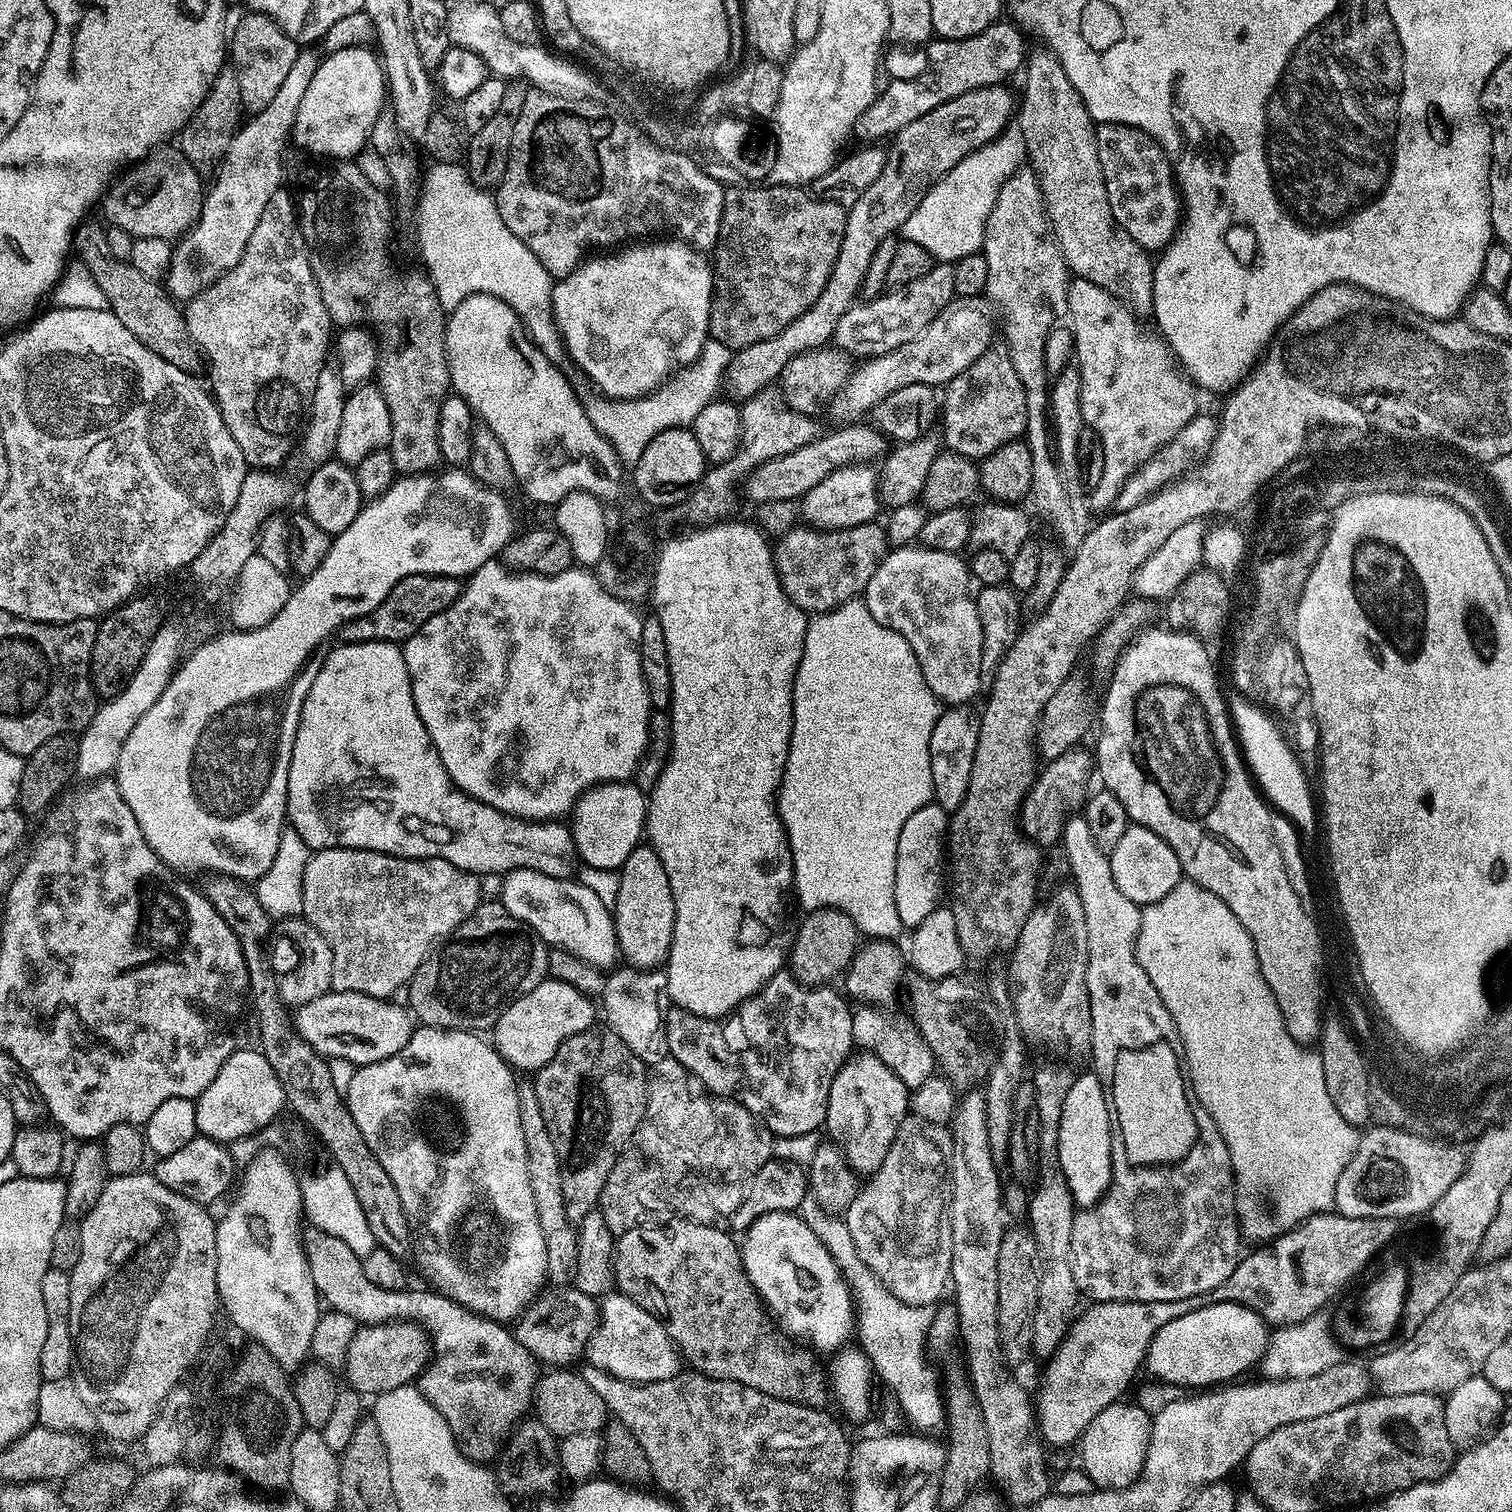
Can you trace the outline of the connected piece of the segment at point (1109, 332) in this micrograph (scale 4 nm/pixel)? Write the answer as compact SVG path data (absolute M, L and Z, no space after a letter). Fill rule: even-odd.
M1076 278L1068 285L1068 318L1070 321L1070 340L1076 344L1076 368L1080 371L1080 418L1100 439L1102 446L1102 478L1098 486L1091 489L1090 504L1093 509L1111 509L1124 483L1126 483L1186 422L1198 414L1196 408L1195 383L1182 371L1181 365L1164 337L1151 327L1140 329L1137 313L1114 294L1094 286L1094 282Z

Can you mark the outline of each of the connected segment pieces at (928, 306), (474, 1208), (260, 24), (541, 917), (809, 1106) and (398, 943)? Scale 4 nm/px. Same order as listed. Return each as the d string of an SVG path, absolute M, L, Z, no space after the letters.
M948 262L933 263L932 269L918 282L910 282L905 288L885 291L883 294L873 295L863 302L853 304L846 314L842 314L842 322L838 322L838 330L834 337L835 347L841 352L848 353L849 357L871 358L890 354L890 350L898 350L898 346L906 346L956 296L954 290L954 267Z
M420 1026L413 1031L410 1042L406 1042L402 1050L398 1050L398 1054L382 1058L382 1062L359 1065L346 1095L348 1109L354 1122L358 1122L358 1130L362 1130L362 1138L366 1138L366 1146L374 1150L374 1158L382 1162L382 1170L390 1174L390 1182L394 1182L398 1198L402 1198L402 1206L415 1223L417 1220L428 1231L424 1236L424 1248L428 1252L436 1252L436 1260L440 1264L434 1265L432 1272L441 1291L456 1303L477 1312L479 1316L501 1322L519 1315L545 1287L548 1275L546 1238L542 1238L542 1226L538 1226L538 1210L534 1206L534 1194L530 1190L530 1170L526 1170L526 1144L522 1138L522 1126L518 1118L518 1082L512 1075L513 1069L483 1035L449 1028Z
M245 11L245 16L230 32L230 64L238 74L238 90L241 105L249 113L262 110L278 94L286 74L290 74L290 66L294 66L294 58L298 45L293 42L283 29L261 12Z
M525 868L514 869L503 880L504 885L498 893L500 903L511 916L538 933L545 944L570 950L595 968L608 970L617 963L616 921L613 913L602 906L594 890L575 879L555 880Z
M781 970L759 988L749 1000L743 1000L723 1018L690 1014L675 1006L664 1017L668 1051L697 1076L713 1096L736 1100L776 1136L810 1134L825 1127L824 1119L830 1098L830 1086L840 1067L853 1055L852 1014L849 1001L832 986L801 984L791 971Z
M321 848L313 851L306 862L306 872L302 874L302 913L303 919L307 920L326 938L326 942L332 951L334 966L332 967L332 991L334 992L357 992L373 996L379 1000L387 1000L395 997L395 992L405 987L412 975L422 966L422 962L428 957L434 945L441 938L447 938L456 927L466 918L474 914L476 907L482 903L480 896L481 877L475 876L473 872L462 870L442 858L426 858L425 860L415 860L405 856L391 856L385 852L371 852L361 848Z

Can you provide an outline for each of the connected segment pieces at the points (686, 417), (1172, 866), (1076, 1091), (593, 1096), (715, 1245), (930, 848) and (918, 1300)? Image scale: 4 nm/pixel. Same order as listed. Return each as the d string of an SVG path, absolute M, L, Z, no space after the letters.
M709 338L704 343L700 357L685 371L688 373L684 376L684 384L667 383L639 400L596 402L585 399L584 409L590 422L594 422L594 430L598 430L598 434L602 434L602 438L614 446L621 465L635 466L638 458L642 458L642 450L646 450L648 443L662 434L662 430L691 426L704 407L717 399L719 392L716 391L725 383L733 355L734 352L721 342Z
M1140 824L1128 827L1118 846L1114 846L1108 861L1114 870L1114 882L1118 882L1118 890L1122 890L1122 894L1126 894L1130 902L1141 906L1157 904L1162 898L1166 898L1166 894L1170 894L1170 890L1174 890L1174 886L1178 886L1182 878L1180 863L1174 850L1170 850L1170 846L1166 846L1166 842L1158 838L1154 830Z
M1081 1071L1074 1086L1070 1086L1070 1094L1066 1094L1058 1154L1073 1201L1077 1205L1082 1204L1080 1206L1100 1203L1112 1183L1112 1114L1108 1110L1108 1097L1095 1071Z
M593 1026L574 1034L574 1038L566 1038L566 1042L558 1046L554 1058L535 1073L534 1083L542 1118L546 1118L546 1130L550 1130L550 1142L554 1142L558 1154L566 1218L570 1222L589 1219L599 1205L602 1186L606 1186L614 1162L644 1117L648 1105L648 1068L611 1028Z
M683 1218L669 1219L669 1224L664 1224L661 1228L640 1228L641 1226L633 1226L630 1230L619 1233L614 1240L614 1251L612 1254L612 1274L614 1277L614 1284L623 1295L626 1295L635 1302L638 1306L642 1306L650 1314L654 1314L664 1324L666 1334L672 1339L673 1344L676 1345L681 1357L685 1361L688 1360L693 1369L698 1372L703 1372L705 1376L713 1376L719 1380L733 1380L742 1386L750 1386L754 1390L758 1390L762 1394L770 1394L774 1398L784 1401L793 1401L796 1404L806 1405L810 1408L825 1407L826 1400L830 1398L830 1384L826 1379L826 1368L814 1360L806 1352L792 1352L792 1348L788 1345L789 1339L777 1330L777 1327L770 1323L766 1310L762 1305L762 1301L757 1296L752 1284L748 1281L748 1275L744 1269L744 1258L742 1255L742 1248L739 1243L736 1244L731 1240L733 1237L727 1231L716 1228L720 1226L713 1226L712 1224L698 1224L695 1220L686 1220Z
M933 802L914 810L898 834L898 858L894 866L894 902L905 929L917 928L926 917L941 907L940 895L946 892L946 837L949 813Z
M915 1114L909 1115L900 1123L898 1134L894 1138L894 1142L890 1146L890 1150L886 1154L886 1158L882 1158L882 1166L878 1166L878 1170L871 1173L863 1181L862 1187L858 1195L854 1198L854 1202L850 1202L847 1212L843 1213L846 1226L850 1226L850 1235L854 1237L854 1246L858 1250L858 1258L862 1258L862 1262L866 1262L866 1266L870 1266L874 1270L874 1274L881 1280L886 1287L894 1294L894 1298L898 1298L902 1302L906 1302L910 1306L932 1306L937 1302L936 1299L943 1294L944 1288L949 1287L950 1277L952 1275L952 1239L950 1238L950 1206L952 1205L952 1134L945 1125L935 1124L929 1120L925 1120L923 1116Z

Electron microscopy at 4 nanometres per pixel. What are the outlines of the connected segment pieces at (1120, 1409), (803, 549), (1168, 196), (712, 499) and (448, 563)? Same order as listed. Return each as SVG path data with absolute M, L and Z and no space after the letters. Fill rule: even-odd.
M1117 1402L1106 1406L1090 1422L1090 1426L1078 1441L1080 1460L1085 1474L1092 1479L1097 1489L1129 1488L1142 1474L1146 1454L1152 1437L1153 1417L1146 1410L1142 1410L1139 1403L1124 1404Z
M879 523L859 524L849 528L833 528L817 530L811 526L797 526L779 537L774 544L776 573L782 582L782 590L786 590L789 605L795 606L804 614L831 612L848 600L855 600L863 593L870 582L874 570L884 561L890 551L887 531Z
M1096 124L1096 149L1117 226L1142 249L1167 248L1182 223L1182 197L1168 155L1150 134L1125 124Z
M769 386L739 405L740 409L740 446L736 454L728 460L719 461L705 471L704 479L692 490L686 501L686 509L696 522L716 522L725 515L728 508L728 495L732 487L739 485L749 472L753 472L762 462L782 458L802 446L813 444L818 438L817 421L811 416L795 412L784 400L779 387Z
M452 466L448 472L441 470L429 470L427 472L417 472L415 474L400 474L378 498L367 501L361 507L358 518L346 526L333 539L330 550L326 558L322 558L322 566L314 570L314 574L303 577L299 581L300 585L293 587L288 593L286 606L266 622L266 626L261 628L246 628L243 630L224 630L213 637L205 644L196 646L196 649L189 651L183 657L182 663L172 675L172 681L166 686L162 698L138 718L138 726L130 730L130 738L122 746L122 754L116 763L114 779L116 785L120 787L122 798L126 798L126 806L134 810L134 818L138 818L138 826L146 838L146 842L166 862L171 868L179 870L181 873L188 874L191 868L208 868L204 870L213 870L215 872L226 873L228 876L234 876L245 882L255 882L259 880L262 874L270 868L270 862L274 860L274 854L277 853L280 834L286 827L286 817L288 814L288 771L292 761L292 751L294 750L294 738L298 730L298 722L302 714L302 702L306 702L306 694L310 694L310 686L318 674L320 665L324 663L326 655L325 649L320 649L327 636L332 636L341 631L344 625L348 624L354 618L362 618L370 614L398 586L398 582L407 576L414 574L426 574L427 576L458 576L467 578L473 572L477 572L486 562L497 559L500 552L512 540L517 531L516 520L512 517L512 508L508 505L508 500L503 496L503 491L495 487L484 484L483 481L476 479L471 471L465 470L460 466Z

